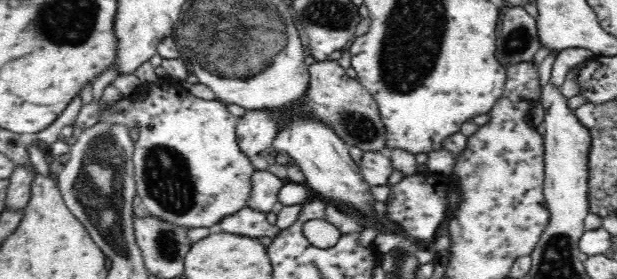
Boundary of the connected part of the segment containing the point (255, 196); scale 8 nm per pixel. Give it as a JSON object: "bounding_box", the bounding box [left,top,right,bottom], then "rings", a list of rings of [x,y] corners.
{"bounding_box":[247,169,286,213],"rings":[[[268,169],[253,172],[251,175],[251,193],[247,205],[261,213],[269,213],[277,203],[279,190],[286,181],[273,175]]]}

